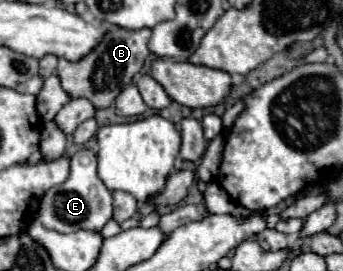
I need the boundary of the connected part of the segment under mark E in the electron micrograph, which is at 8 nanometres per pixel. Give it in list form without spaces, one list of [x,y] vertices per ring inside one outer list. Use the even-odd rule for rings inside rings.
[[[80,149],[70,159],[70,175],[64,183],[54,185],[44,193],[38,207],[38,221],[46,229],[54,229],[58,233],[74,233],[80,229],[100,231],[106,221],[112,217],[112,193],[96,175],[96,155],[88,149]]]

